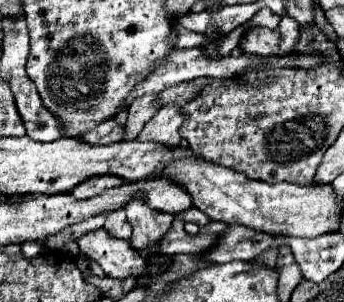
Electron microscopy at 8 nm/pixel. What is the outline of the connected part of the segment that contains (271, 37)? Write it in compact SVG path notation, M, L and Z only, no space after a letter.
M252 28L252 32L248 32L244 40L240 40L240 48L248 54L272 56L272 54L278 54L276 52L278 42L280 42L280 34L276 30Z

